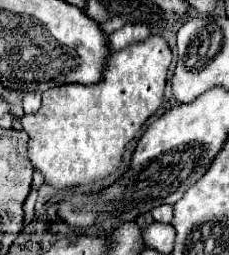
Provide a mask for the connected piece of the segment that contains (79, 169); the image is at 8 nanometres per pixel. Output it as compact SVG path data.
M151 35L143 43L133 43L121 51L113 51L109 71L99 85L63 85L43 93L43 105L33 115L23 115L21 125L29 133L27 155L31 165L45 177L53 189L73 189L91 183L103 183L123 161L129 141L137 137L143 123L163 105L167 73L171 65L171 49L163 37Z

